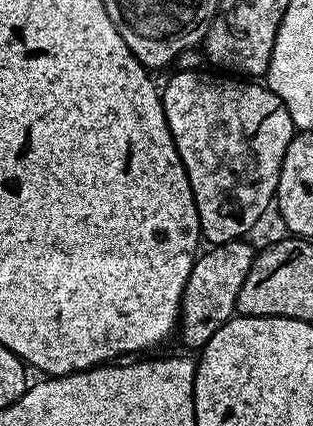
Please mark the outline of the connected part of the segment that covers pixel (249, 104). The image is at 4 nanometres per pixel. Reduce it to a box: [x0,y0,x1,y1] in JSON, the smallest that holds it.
[161,70,297,245]

